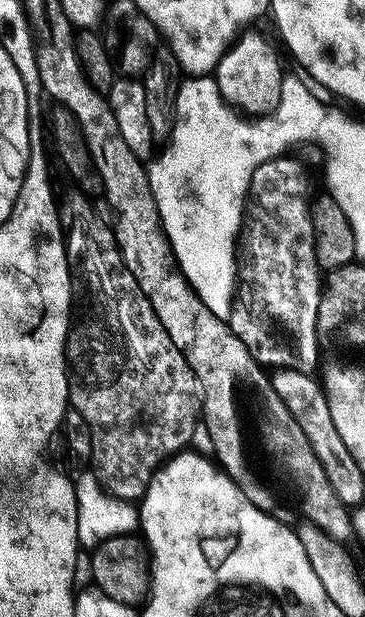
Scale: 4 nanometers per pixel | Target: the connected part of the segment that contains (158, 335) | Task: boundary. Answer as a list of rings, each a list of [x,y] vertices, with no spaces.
[[[80,211],[73,218],[73,226],[65,236],[67,245],[67,265],[71,271],[71,283],[73,285],[73,319],[70,329],[67,333],[67,363],[69,365],[69,375],[67,378],[67,395],[69,397],[70,407],[75,408],[85,418],[85,422],[91,427],[91,460],[95,468],[94,475],[98,476],[100,481],[105,485],[108,492],[112,495],[120,496],[123,500],[132,502],[138,501],[147,492],[155,473],[167,463],[171,457],[184,451],[194,441],[195,429],[200,427],[201,417],[203,415],[203,391],[201,382],[193,374],[189,362],[173,346],[173,338],[165,334],[165,326],[157,318],[153,306],[149,306],[149,298],[137,286],[137,278],[125,266],[123,256],[119,252],[119,244],[115,241],[115,233],[112,225],[107,224],[99,216],[94,216],[91,212]]]

